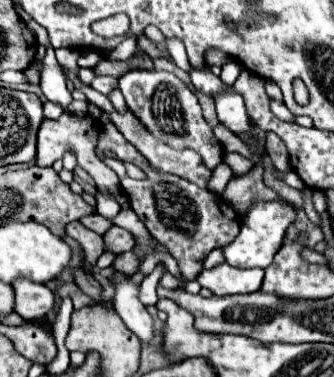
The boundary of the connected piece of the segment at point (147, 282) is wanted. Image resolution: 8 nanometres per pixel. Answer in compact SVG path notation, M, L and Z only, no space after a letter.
M156 266L154 272L140 282L140 300L142 300L146 306L152 306L152 304L156 302L156 282L158 282L158 278L160 278L160 272L162 272L162 270L158 270L158 266Z

